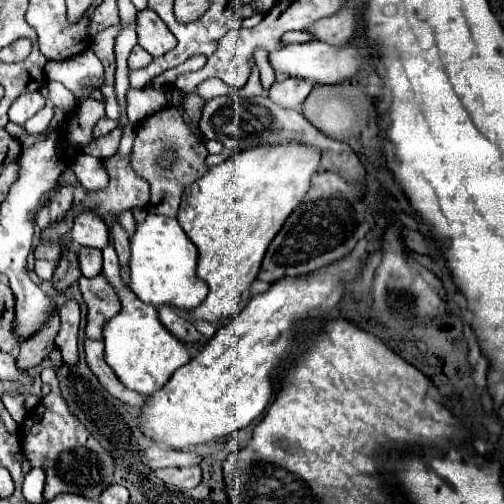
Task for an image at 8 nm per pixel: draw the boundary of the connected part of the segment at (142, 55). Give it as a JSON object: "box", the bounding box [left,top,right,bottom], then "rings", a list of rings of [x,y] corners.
{"box":[128,46,152,70],"rings":[[[134,46],[134,50],[130,52],[130,58],[128,58],[128,68],[140,70],[140,68],[146,68],[150,62],[152,62],[152,56],[144,48]]]}

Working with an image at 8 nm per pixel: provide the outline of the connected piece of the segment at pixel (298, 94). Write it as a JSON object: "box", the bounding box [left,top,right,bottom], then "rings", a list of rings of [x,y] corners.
{"box":[268,78,312,108],"rings":[[[286,78],[280,82],[274,82],[268,88],[268,98],[282,108],[294,108],[296,104],[302,104],[306,96],[310,94],[312,84],[302,78]]]}

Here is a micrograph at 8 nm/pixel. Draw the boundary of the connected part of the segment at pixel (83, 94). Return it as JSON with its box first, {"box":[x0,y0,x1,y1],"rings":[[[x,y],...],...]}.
{"box":[44,48,106,106],"rings":[[[86,48],[80,52],[80,56],[72,56],[68,60],[48,62],[44,72],[48,80],[60,80],[74,94],[76,106],[90,98],[92,90],[98,90],[106,84],[102,60],[92,48]]]}

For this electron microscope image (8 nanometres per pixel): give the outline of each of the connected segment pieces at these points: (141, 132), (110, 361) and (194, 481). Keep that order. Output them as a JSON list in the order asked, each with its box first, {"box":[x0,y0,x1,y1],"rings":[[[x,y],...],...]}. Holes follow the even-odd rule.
[{"box":[132,106,208,216],"rings":[[[168,106],[156,114],[152,114],[150,118],[142,120],[136,126],[136,140],[134,140],[134,150],[132,150],[132,168],[136,170],[138,176],[146,178],[150,182],[150,204],[148,204],[148,212],[152,214],[162,214],[162,216],[176,216],[178,206],[180,206],[180,196],[184,192],[186,186],[190,186],[194,180],[198,180],[200,176],[204,176],[204,172],[208,170],[204,164],[204,158],[208,156],[208,150],[204,148],[202,142],[196,140],[192,128],[184,122],[182,118],[182,110]],[[166,150],[172,150],[176,154],[176,158],[172,160],[172,164],[168,168],[160,168],[158,166],[158,156],[162,158],[166,154]]]},{"box":[102,244,192,396],"rings":[[[108,244],[104,250],[104,278],[112,284],[114,292],[120,298],[122,310],[112,316],[110,320],[104,322],[102,326],[102,338],[104,338],[104,360],[112,370],[116,372],[116,378],[128,388],[134,390],[142,396],[150,396],[158,388],[162,388],[172,372],[180,366],[184,366],[190,358],[192,352],[186,344],[176,340],[158,320],[158,314],[152,304],[144,304],[138,300],[128,288],[124,288],[124,282],[120,280],[120,262],[116,256],[116,250],[112,244]]]},{"box":[154,466,202,490],"rings":[[[184,466],[184,468],[160,468],[154,470],[154,476],[160,478],[166,484],[178,486],[182,490],[196,488],[202,480],[202,470],[200,466]]]}]

